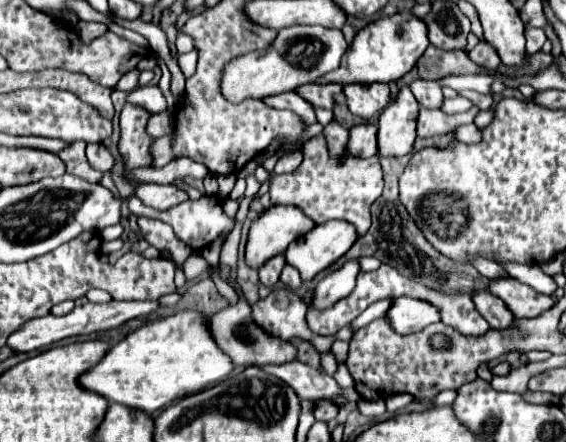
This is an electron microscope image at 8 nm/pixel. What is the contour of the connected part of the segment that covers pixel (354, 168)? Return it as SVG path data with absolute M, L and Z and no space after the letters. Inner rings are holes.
M317 135L303 143L301 147L303 161L297 171L287 175L271 175L269 179L269 195L273 205L295 205L303 209L307 217L315 223L327 223L331 219L345 219L355 225L357 233L363 235L369 229L371 203L383 191L383 175L379 159L373 155L369 159L357 159L343 149L343 155L335 157L327 149L327 141L323 135Z

